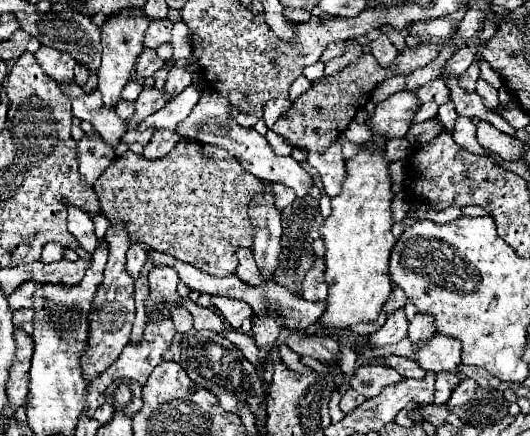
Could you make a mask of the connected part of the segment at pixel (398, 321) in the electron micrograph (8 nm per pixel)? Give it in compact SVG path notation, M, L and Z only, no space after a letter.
M402 309L394 311L392 315L388 315L386 323L372 335L366 335L366 343L368 345L378 345L378 347L384 347L384 345L392 345L392 343L398 343L406 337L408 333L408 319L404 315Z

